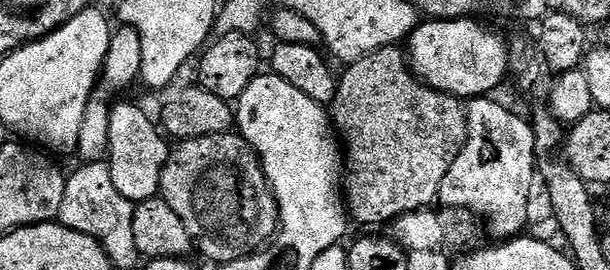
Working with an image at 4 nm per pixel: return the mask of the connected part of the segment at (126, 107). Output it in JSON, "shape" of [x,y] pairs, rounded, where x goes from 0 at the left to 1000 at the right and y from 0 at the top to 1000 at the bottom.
{"shape":[[[190,378],[182,389],[179,548],[174,593],[184,619],[187,689],[192,693],[193,715],[200,719],[200,730],[216,744],[221,759],[236,741],[256,733],[277,559],[277,522],[266,500],[264,478],[252,456],[251,433],[248,444],[233,404],[221,400],[216,385]]]}

